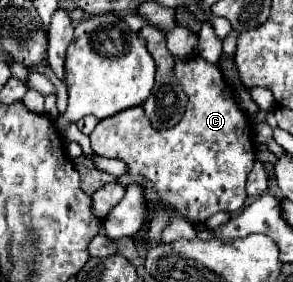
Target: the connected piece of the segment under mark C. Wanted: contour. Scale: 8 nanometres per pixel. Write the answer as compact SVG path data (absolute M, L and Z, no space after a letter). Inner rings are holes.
M189 57L185 61L175 59L173 75L181 83L187 95L185 117L181 117L177 125L169 129L153 129L149 117L145 117L143 105L135 105L133 109L125 109L125 113L115 113L113 117L101 119L91 133L91 149L95 153L99 153L101 157L121 159L127 165L129 175L145 177L155 189L159 201L151 203L149 209L151 215L147 227L149 241L161 239L163 229L173 223L175 213L181 215L189 225L197 225L197 223L205 223L211 215L219 211L229 211L229 213L241 211L247 201L245 181L255 163L255 147L251 141L251 125L247 113L239 107L237 99L229 93L221 69L215 63L205 61L203 57Z

